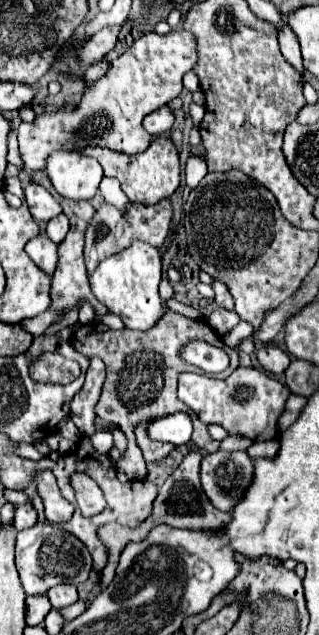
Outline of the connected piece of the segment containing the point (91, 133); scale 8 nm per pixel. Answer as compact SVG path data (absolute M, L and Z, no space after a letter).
M172 30L164 36L156 32L146 32L142 34L134 46L130 46L122 56L118 56L112 62L112 70L94 82L94 88L90 92L84 92L80 106L74 112L44 112L36 116L32 124L22 122L18 128L18 140L20 140L20 156L24 162L24 172L34 174L44 168L46 156L54 150L78 150L78 144L102 144L106 148L126 152L126 154L138 154L146 146L150 146L152 136L142 128L142 120L146 114L158 110L160 106L166 106L172 98L176 98L182 92L182 76L192 70L198 62L198 50L196 50L196 38L188 30Z

